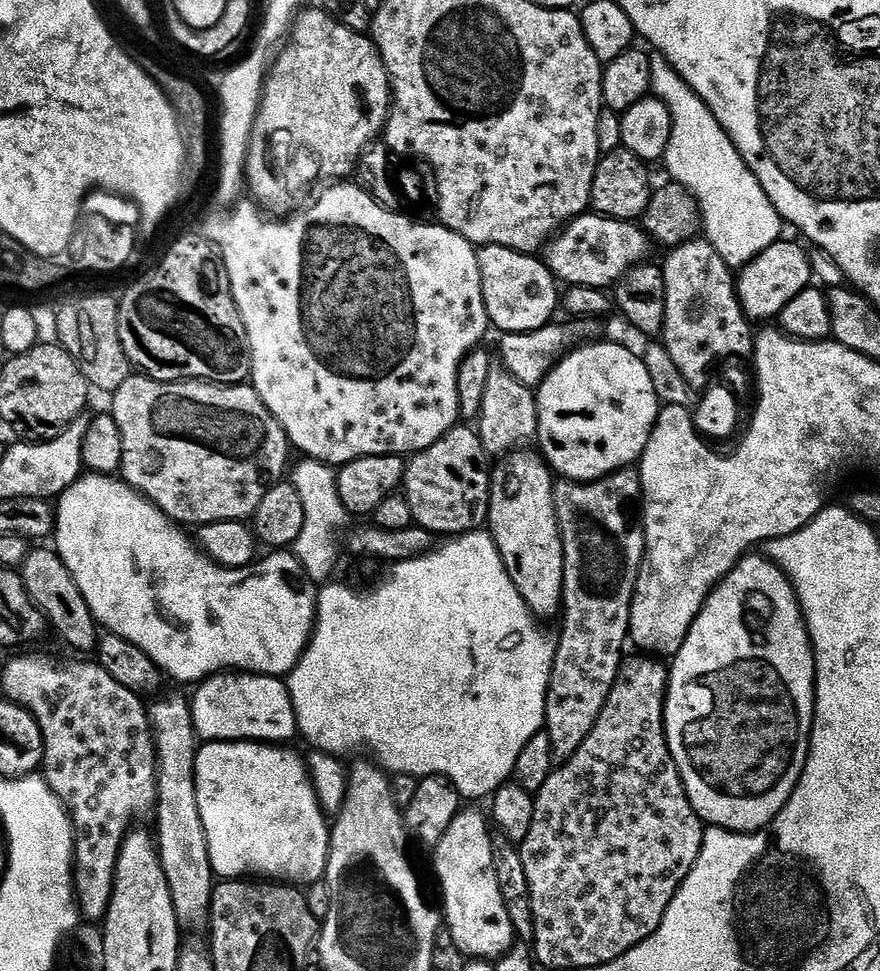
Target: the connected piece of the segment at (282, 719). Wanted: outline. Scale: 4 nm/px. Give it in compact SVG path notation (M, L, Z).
M232 670L227 674L217 674L208 677L199 685L200 688L193 696L190 696L190 707L192 710L192 727L196 729L197 737L201 741L211 742L213 740L254 740L257 742L288 742L292 735L297 735L298 725L296 723L296 708L292 705L292 693L285 681L279 676L261 676L258 672L246 672L243 670Z

